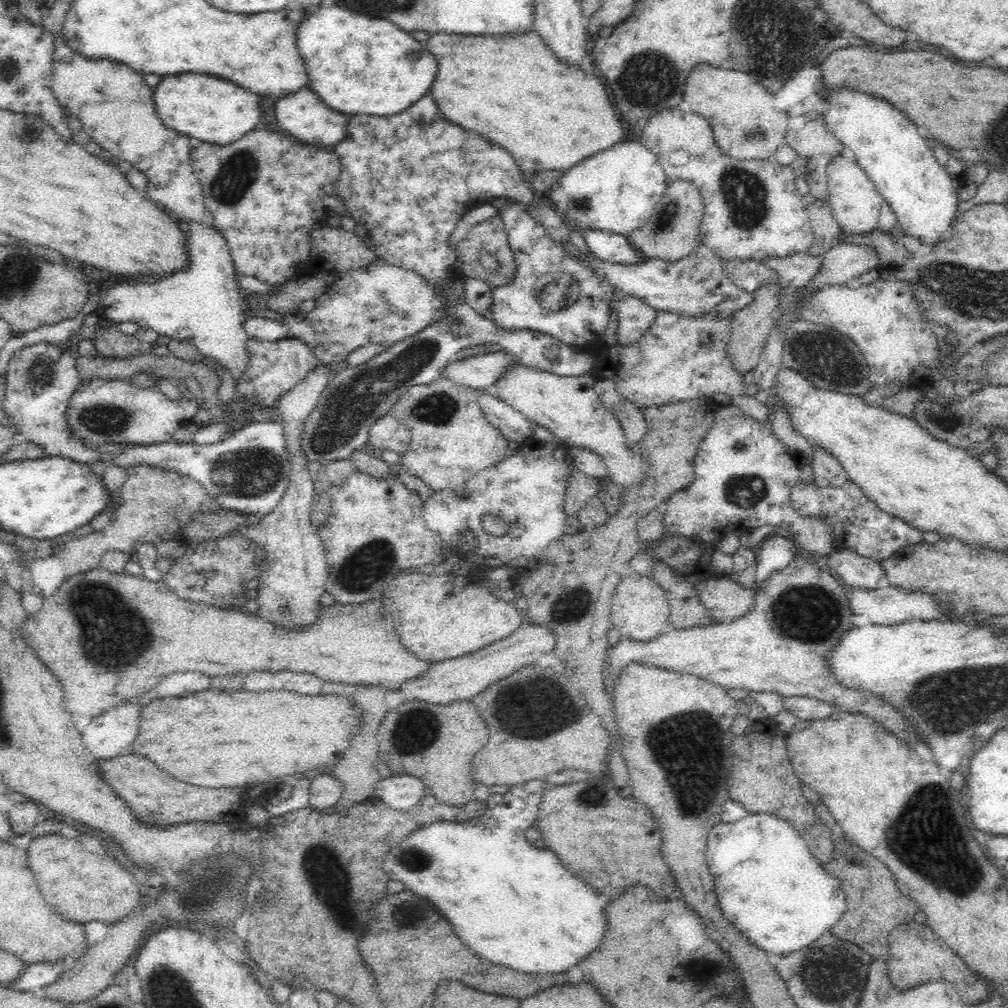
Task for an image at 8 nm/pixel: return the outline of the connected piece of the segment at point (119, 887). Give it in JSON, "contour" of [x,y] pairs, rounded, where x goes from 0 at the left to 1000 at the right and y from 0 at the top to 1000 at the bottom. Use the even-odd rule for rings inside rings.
{"contour":[[[48,827],[31,832],[27,844],[29,861],[48,899],[67,913],[98,913],[110,918],[141,897],[139,880],[130,865],[121,863],[107,849],[81,841],[79,835],[63,827]],[[81,863],[81,865],[79,865]]]}

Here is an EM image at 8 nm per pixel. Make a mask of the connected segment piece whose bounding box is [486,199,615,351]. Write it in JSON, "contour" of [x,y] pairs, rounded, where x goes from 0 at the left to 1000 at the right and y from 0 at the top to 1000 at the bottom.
{"contour":[[[505,197],[495,208],[510,251],[512,272],[502,283],[488,285],[488,306],[482,315],[501,327],[528,327],[569,345],[599,345],[600,328],[610,287],[585,267],[583,259],[567,255],[524,209],[523,201]]]}

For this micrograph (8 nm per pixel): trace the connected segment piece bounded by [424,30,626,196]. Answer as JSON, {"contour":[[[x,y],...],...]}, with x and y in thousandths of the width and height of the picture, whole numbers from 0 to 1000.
{"contour":[[[525,30],[519,33],[510,33],[510,36],[496,36],[496,35],[453,35],[444,33],[431,33],[427,34],[424,41],[421,42],[423,49],[427,50],[429,55],[433,56],[434,71],[433,77],[430,80],[431,87],[429,87],[429,93],[431,93],[431,99],[433,103],[437,105],[438,113],[448,119],[450,123],[456,123],[458,127],[462,129],[468,129],[484,139],[488,139],[490,143],[502,147],[516,170],[524,181],[528,181],[528,184],[533,188],[533,194],[541,194],[551,181],[555,179],[566,165],[574,162],[576,159],[583,157],[587,153],[597,151],[602,147],[607,147],[609,143],[613,143],[617,140],[617,137],[621,135],[621,127],[617,123],[617,119],[611,115],[611,109],[605,101],[605,95],[601,91],[600,80],[598,76],[595,76],[586,71],[586,67],[583,65],[567,64],[562,61],[558,61],[552,57],[552,54],[548,53],[548,49],[540,44],[540,41],[536,38],[536,35],[531,31]]]}

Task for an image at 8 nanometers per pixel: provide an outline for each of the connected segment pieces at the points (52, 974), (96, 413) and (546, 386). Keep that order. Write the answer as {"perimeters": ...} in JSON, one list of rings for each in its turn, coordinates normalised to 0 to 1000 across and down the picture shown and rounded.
{"perimeters":[[[[65,950],[65,952],[58,951],[54,954],[39,954],[28,957],[14,974],[10,974],[8,980],[38,985],[43,978],[56,974],[60,970],[60,966],[65,963],[68,956],[69,952]]],[[[87,377],[72,390],[66,416],[74,432],[94,442],[150,441],[172,437],[173,429],[189,419],[196,399],[187,393],[176,398],[156,385],[138,385],[128,377]]],[[[512,358],[497,374],[488,385],[494,396],[518,410],[528,420],[545,427],[563,442],[571,441],[587,446],[599,458],[603,476],[622,483],[638,475],[643,459],[639,459],[637,453],[627,449],[627,444],[622,442],[614,417],[589,388],[590,373],[585,370],[572,374],[553,372]]]]}

